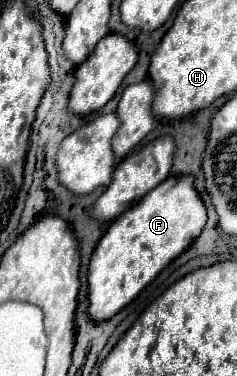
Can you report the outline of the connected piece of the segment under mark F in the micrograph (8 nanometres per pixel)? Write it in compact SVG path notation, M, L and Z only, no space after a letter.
M189 175L167 177L145 199L119 215L97 243L89 263L89 317L105 321L117 315L197 239L205 221L205 205Z

